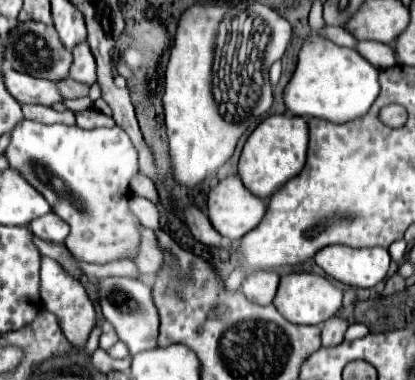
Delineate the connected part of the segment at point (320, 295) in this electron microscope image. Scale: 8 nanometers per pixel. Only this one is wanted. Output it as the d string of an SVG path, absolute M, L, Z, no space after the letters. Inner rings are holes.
M286 274L280 278L280 288L274 298L274 306L292 324L322 324L328 318L336 316L336 312L342 308L342 296L344 296L344 292L324 276Z

